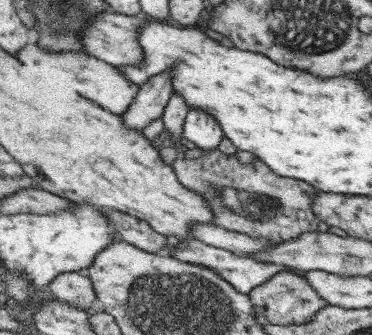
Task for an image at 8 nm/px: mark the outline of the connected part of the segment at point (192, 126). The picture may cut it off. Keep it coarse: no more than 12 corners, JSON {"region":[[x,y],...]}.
{"region":[[190,108],[184,125],[189,144],[207,151],[226,137],[217,119]]}

